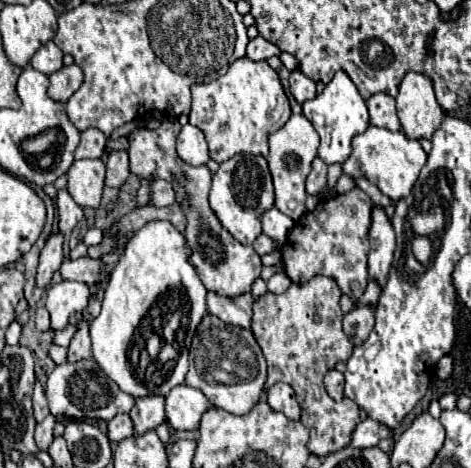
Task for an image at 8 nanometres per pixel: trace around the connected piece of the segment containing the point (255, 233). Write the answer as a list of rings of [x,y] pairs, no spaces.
[[[235,155],[221,163],[219,171],[213,175],[213,185],[209,193],[209,203],[211,209],[215,211],[219,223],[243,245],[251,245],[259,235],[261,235],[261,217],[259,213],[265,213],[267,209],[273,207],[275,193],[273,193],[273,183],[271,183],[271,173],[267,167],[267,159],[263,155]]]

